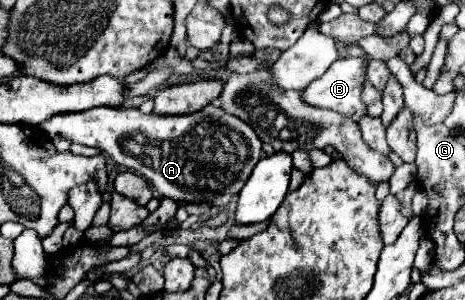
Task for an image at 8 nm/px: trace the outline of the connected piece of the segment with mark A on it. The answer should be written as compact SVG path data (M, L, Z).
M212 104L182 116L142 114L138 108L92 108L50 116L40 128L50 140L62 136L74 144L108 152L116 164L152 182L160 196L176 202L210 202L222 208L246 184L262 150L262 140L246 122Z

